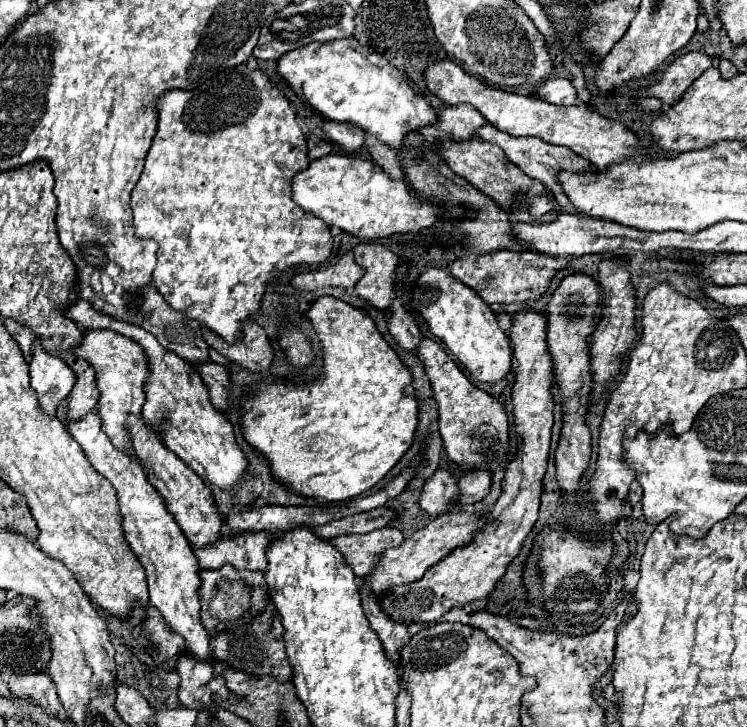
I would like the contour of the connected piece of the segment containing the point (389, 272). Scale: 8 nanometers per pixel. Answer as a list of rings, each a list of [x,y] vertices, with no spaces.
[[[360,243],[354,247],[354,259],[364,269],[364,277],[356,283],[360,299],[388,313],[394,299],[394,277],[398,257],[378,243]]]

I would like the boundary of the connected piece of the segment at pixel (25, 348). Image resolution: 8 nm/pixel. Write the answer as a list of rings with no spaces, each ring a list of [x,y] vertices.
[[[8,319],[4,321],[4,327],[10,331],[10,335],[14,337],[14,341],[16,341],[18,347],[22,349],[22,355],[24,355],[24,357],[32,357],[32,355],[30,355],[30,347],[32,347],[34,341],[36,341],[36,335],[32,333],[32,329],[20,325],[18,321],[8,321]]]

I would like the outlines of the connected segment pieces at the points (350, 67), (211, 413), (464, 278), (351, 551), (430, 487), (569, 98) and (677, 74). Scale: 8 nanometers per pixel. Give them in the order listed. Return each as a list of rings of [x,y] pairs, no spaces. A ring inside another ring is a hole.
[[[354,37],[310,43],[288,51],[278,59],[276,71],[288,87],[304,97],[304,101],[324,119],[358,125],[366,133],[388,143],[394,151],[400,149],[410,131],[436,121],[434,107],[422,97],[422,93],[416,93],[408,77],[384,59],[378,59],[378,53],[368,45],[358,43]]]
[[[76,299],[72,305],[66,305],[64,315],[84,329],[110,329],[140,343],[140,347],[146,353],[148,371],[150,371],[148,381],[144,383],[146,403],[142,407],[142,417],[146,419],[146,423],[156,425],[162,443],[172,453],[176,453],[188,467],[192,467],[206,483],[232,489],[236,483],[242,481],[242,477],[248,473],[248,461],[242,449],[236,445],[234,427],[222,413],[218,413],[212,407],[212,403],[208,401],[206,385],[202,383],[200,375],[194,371],[194,367],[190,367],[188,361],[164,349],[156,341],[156,337],[152,337],[140,325],[118,321],[112,315],[96,311],[84,299]]]
[[[498,251],[488,255],[468,253],[462,259],[456,259],[452,265],[452,275],[464,285],[472,287],[488,305],[492,303],[524,303],[538,301],[550,287],[552,277],[568,269],[570,261],[564,257],[548,257],[540,253],[516,253],[516,251]]]
[[[394,527],[376,529],[364,535],[340,535],[330,539],[330,543],[342,553],[346,565],[352,567],[354,575],[366,577],[374,571],[382,551],[398,547],[404,541],[404,535]]]
[[[438,469],[424,485],[422,497],[420,497],[420,507],[430,515],[438,517],[442,513],[454,511],[460,499],[460,489],[458,483],[452,479],[452,475],[444,469]]]
[[[548,79],[536,89],[536,95],[552,105],[572,105],[576,101],[576,89],[568,79]]]
[[[698,51],[686,53],[678,57],[662,73],[660,81],[650,85],[650,89],[642,89],[642,93],[664,101],[664,105],[674,105],[676,101],[680,101],[680,97],[692,85],[692,81],[696,81],[710,67],[712,67],[712,57]]]

